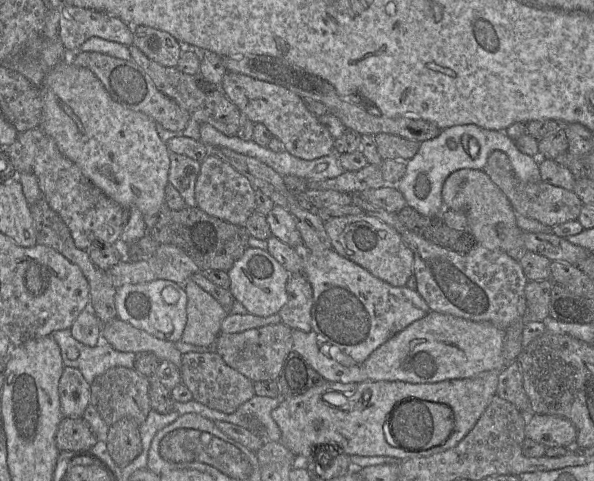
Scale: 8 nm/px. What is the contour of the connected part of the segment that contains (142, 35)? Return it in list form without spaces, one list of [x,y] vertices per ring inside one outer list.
[[[140,25],[133,27],[133,41],[143,54],[165,67],[176,67],[185,46],[168,32]]]

